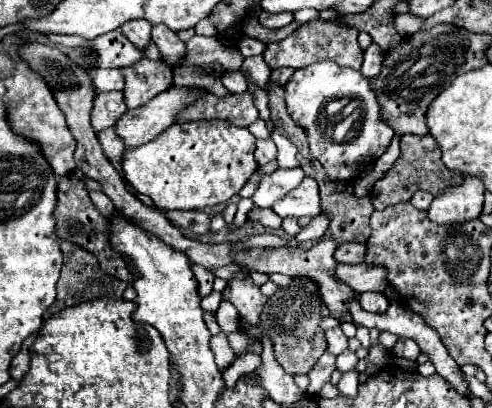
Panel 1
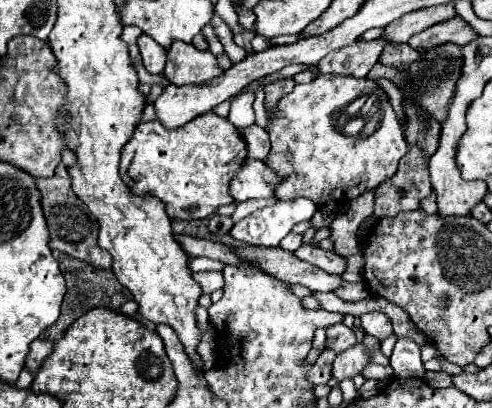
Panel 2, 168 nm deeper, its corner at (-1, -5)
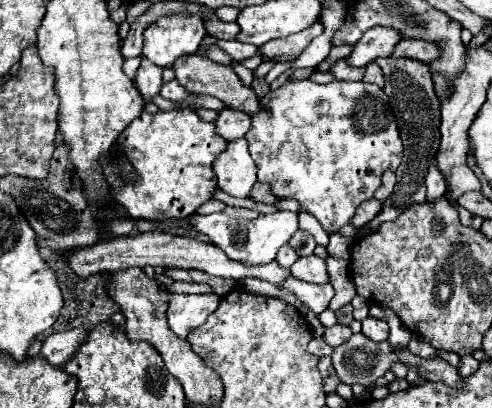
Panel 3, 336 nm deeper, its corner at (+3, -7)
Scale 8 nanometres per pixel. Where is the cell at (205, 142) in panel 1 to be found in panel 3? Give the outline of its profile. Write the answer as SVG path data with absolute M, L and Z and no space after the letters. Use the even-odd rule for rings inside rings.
M179 108L171 112L159 110L155 114L141 112L141 116L123 130L119 142L111 148L115 160L117 154L125 154L141 182L123 184L119 170L113 170L111 164L103 162L103 158L101 166L111 198L121 204L133 220L183 220L211 198L211 192L217 186L211 164L225 146L227 142L217 136L215 126L203 122L195 110Z

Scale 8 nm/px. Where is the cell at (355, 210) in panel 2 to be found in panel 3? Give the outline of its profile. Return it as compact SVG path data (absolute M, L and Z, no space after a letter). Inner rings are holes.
M367 200L367 202L363 202L359 208L357 208L357 214L353 216L353 220L351 220L351 224L353 226L357 226L357 228L361 228L361 226L365 226L365 224L369 224L379 212L381 212L381 208L383 208L383 204L379 202L379 200Z

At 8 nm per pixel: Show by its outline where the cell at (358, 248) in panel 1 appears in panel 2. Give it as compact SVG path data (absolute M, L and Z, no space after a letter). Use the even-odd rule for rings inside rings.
M303 244L297 252L297 258L329 272L329 274L343 274L345 268L347 268L347 260L341 258L339 254L331 252L331 250L323 250L319 246L309 246L309 244Z

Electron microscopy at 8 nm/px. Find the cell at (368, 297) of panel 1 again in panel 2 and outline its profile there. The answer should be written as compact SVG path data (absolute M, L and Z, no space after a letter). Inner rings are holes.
M367 312L363 316L359 316L361 320L361 326L367 334L373 334L377 336L379 340L385 340L387 336L393 334L393 328L391 328L391 320L383 314L383 312Z

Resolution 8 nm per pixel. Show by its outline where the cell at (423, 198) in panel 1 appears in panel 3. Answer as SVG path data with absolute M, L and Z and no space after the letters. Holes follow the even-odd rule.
M435 164L429 166L425 182L427 182L427 200L435 200L445 194L445 178L441 176L441 172L437 172Z

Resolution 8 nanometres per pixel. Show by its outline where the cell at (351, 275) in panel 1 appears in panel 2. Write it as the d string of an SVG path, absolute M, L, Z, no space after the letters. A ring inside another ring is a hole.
M237 248L239 256L247 262L253 262L259 266L265 274L275 276L281 282L291 284L303 284L309 290L321 290L321 292L333 292L345 284L345 280L339 274L325 274L323 270L317 270L317 266L299 260L295 254L285 252L281 248Z

